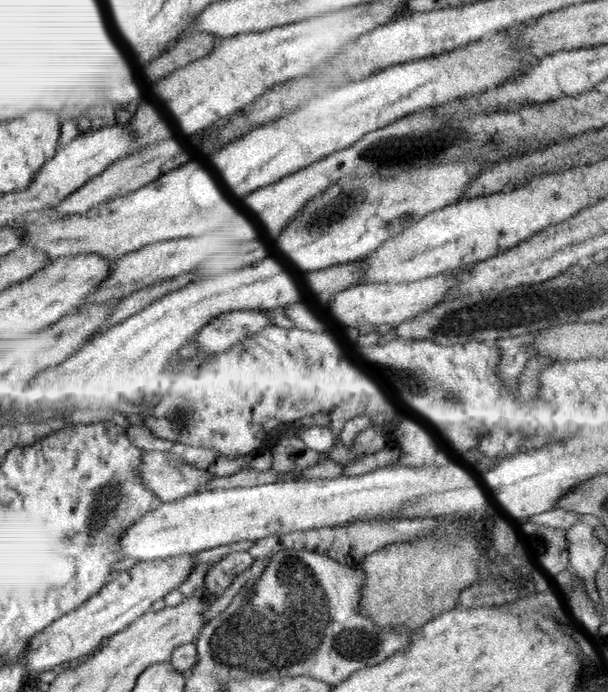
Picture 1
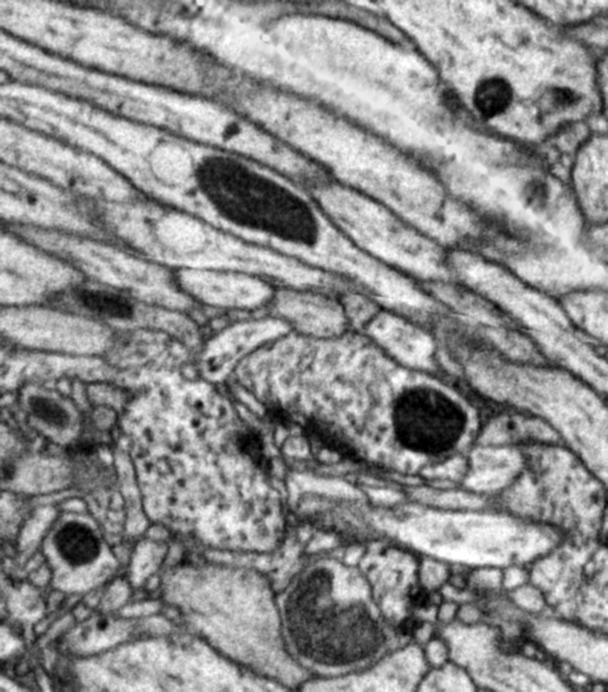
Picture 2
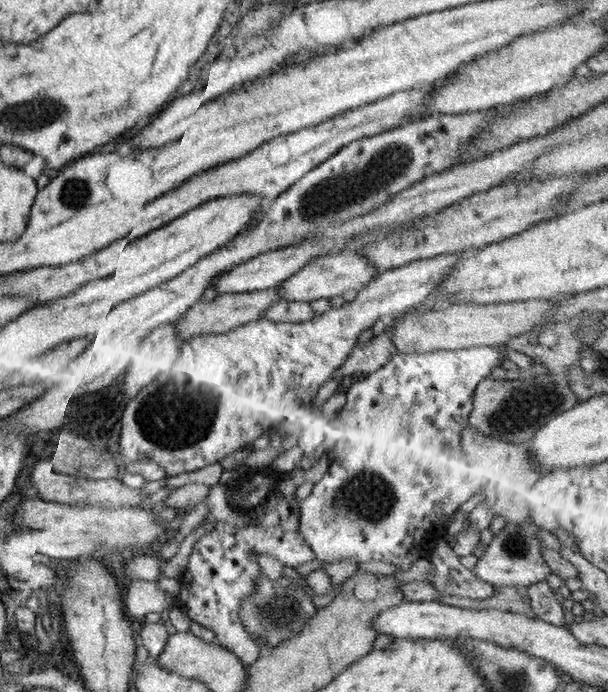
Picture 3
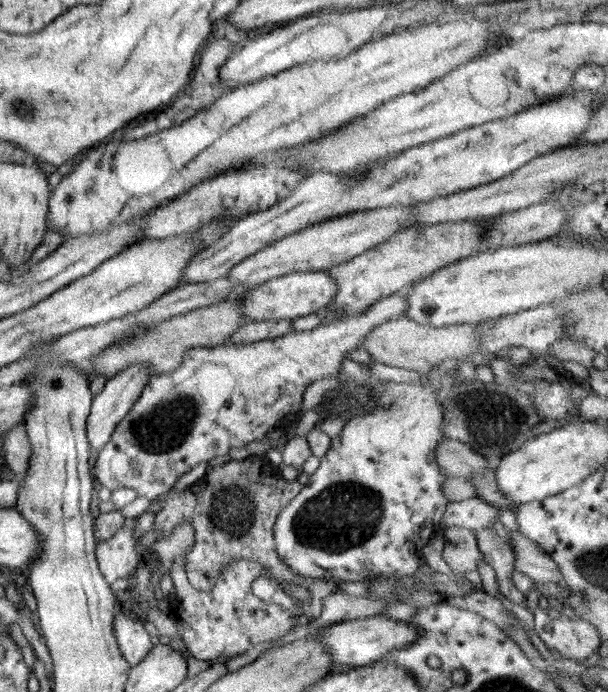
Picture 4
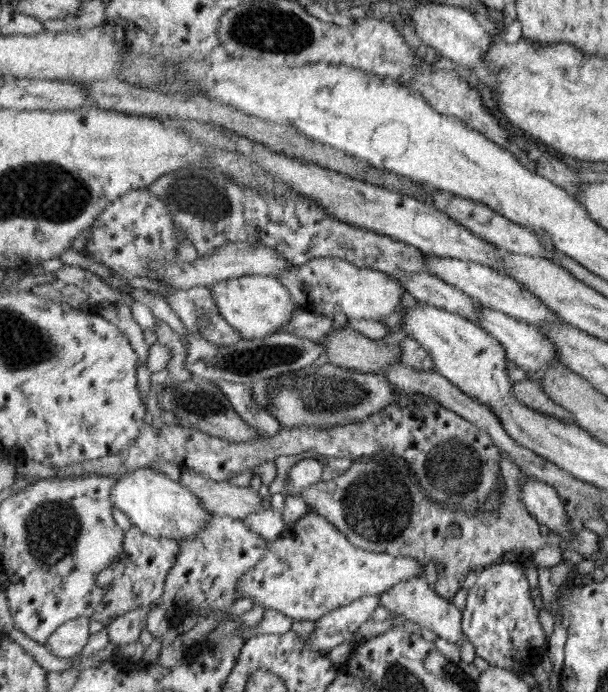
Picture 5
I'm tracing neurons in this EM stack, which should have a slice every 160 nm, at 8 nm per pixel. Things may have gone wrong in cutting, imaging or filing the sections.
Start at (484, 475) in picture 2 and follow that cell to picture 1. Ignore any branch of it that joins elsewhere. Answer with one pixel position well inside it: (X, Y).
(173, 480)

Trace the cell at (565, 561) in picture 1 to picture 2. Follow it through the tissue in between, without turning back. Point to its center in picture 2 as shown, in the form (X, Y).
(80, 560)

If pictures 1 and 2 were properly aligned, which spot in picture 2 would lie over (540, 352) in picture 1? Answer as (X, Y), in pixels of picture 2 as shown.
(32, 337)

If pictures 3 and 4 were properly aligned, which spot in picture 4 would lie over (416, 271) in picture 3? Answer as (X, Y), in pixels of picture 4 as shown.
(418, 287)

